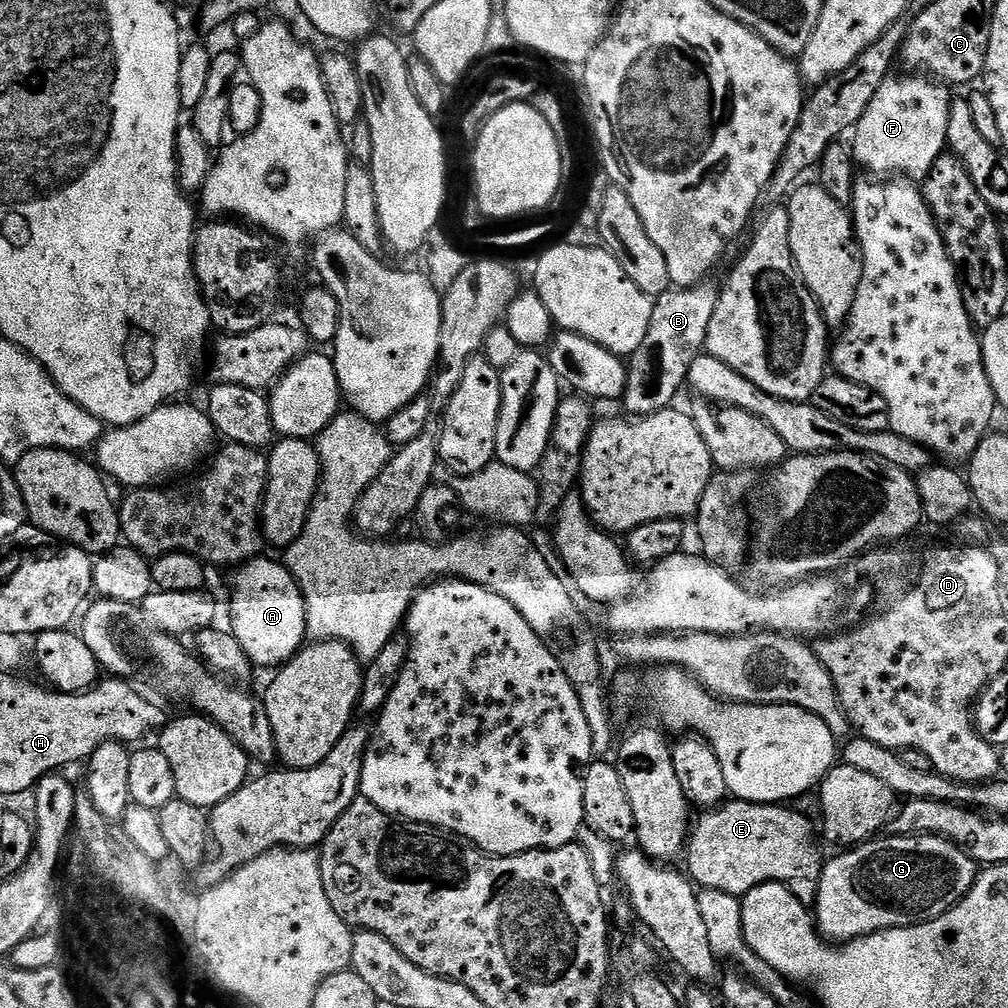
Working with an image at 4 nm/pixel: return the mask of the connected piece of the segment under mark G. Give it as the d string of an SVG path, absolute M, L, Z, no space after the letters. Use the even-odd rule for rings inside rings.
M885 835L885 840L873 838L863 844L849 847L841 856L829 859L823 870L820 871L820 885L817 888L816 903L814 905L814 924L821 936L829 942L847 942L858 940L862 936L869 936L875 932L881 932L887 928L909 928L912 924L922 924L933 916L941 916L943 912L951 912L963 901L966 893L972 888L978 875L978 866L970 857L962 851L952 840L941 836L893 836Z

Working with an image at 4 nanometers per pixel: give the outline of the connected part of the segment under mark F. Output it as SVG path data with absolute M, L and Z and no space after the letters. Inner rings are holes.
M897 74L889 75L888 79L882 82L882 86L878 86L878 94L874 94L874 98L870 98L870 106L866 106L866 114L862 114L862 118L858 121L854 131L851 133L850 139L850 155L861 169L864 168L865 173L871 174L876 178L907 178L912 182L923 181L926 174L930 174L930 166L934 166L934 162L939 156L945 155L946 145L948 143L948 118L950 103L949 89L945 85L937 82L935 79L929 78L924 74L904 74L908 76L896 76Z

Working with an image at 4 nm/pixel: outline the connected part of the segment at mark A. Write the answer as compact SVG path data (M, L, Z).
M257 558L235 569L230 631L253 665L275 669L305 647L306 608L296 580L279 559Z

